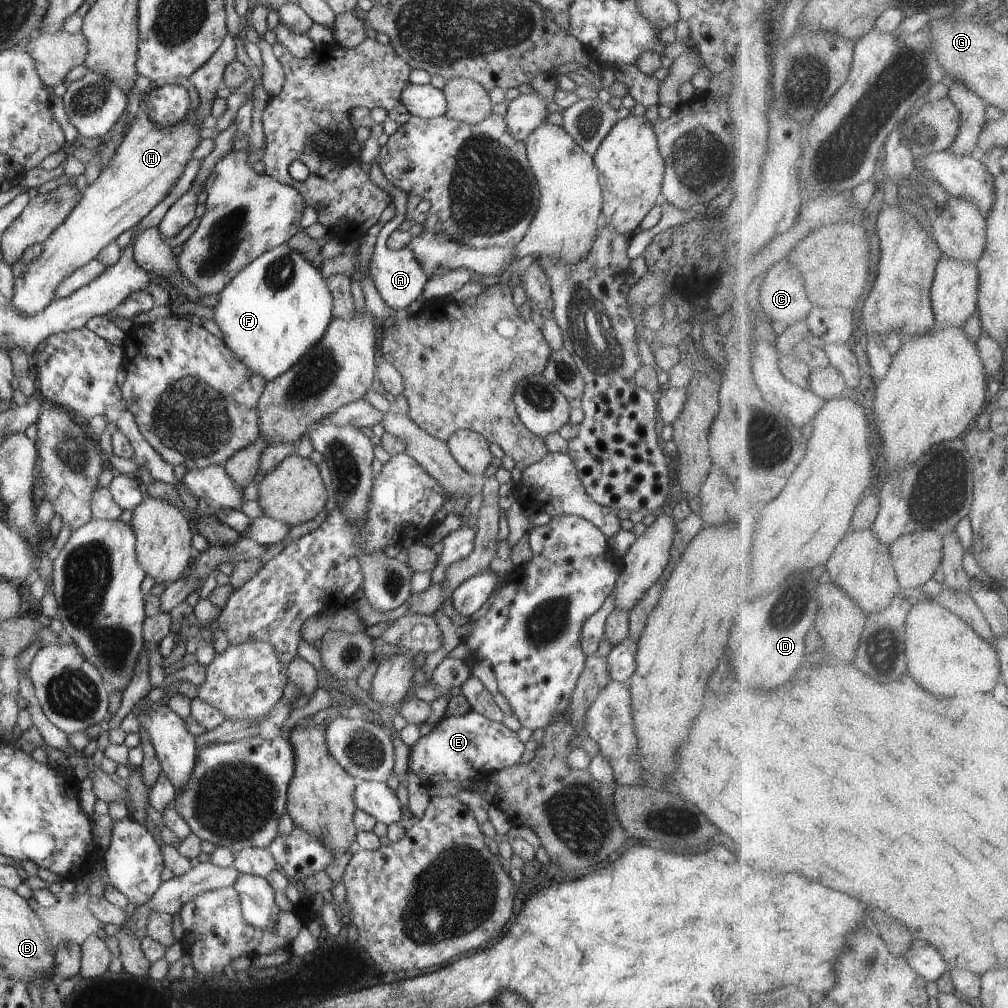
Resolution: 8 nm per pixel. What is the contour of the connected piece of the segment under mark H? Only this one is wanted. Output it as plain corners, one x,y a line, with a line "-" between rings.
195,114
162,129
153,122
142,126
134,119
107,168
81,193
82,199
66,220
42,243
43,251
40,256
28,265
21,278
15,280
14,296
10,304
23,315
32,316
43,311
54,300
56,287
66,277
94,260
122,232
135,228
144,216
170,194
182,178
192,152
203,140
200,132
206,127
204,124

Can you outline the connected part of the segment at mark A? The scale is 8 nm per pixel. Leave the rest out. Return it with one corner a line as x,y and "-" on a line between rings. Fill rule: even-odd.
372,162
370,170
368,170
368,176
372,183
390,195
396,207
394,218
384,224
382,230
379,231
374,253
370,262
369,277
373,280
374,286
380,293
382,300
384,300
390,308
393,308
395,311
398,308
408,308
414,300
418,300
418,298
420,298
429,278
422,270
416,255
408,247
395,251
387,247
387,241
390,234
398,229
401,223
406,219
407,201
409,195
400,190
400,188
394,186
384,176
382,169
376,162

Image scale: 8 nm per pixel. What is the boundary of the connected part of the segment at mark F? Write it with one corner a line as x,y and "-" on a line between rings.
287,244
278,245
276,248
261,254
256,260
253,260
246,268
243,268
236,274
233,280
230,280
230,282
226,284
226,286
218,293
218,298
218,303
213,306
214,318
212,320
222,331
222,340
238,360
241,360
252,372
259,373
260,376
263,376
267,382
274,380
276,377
284,374
287,370
290,370
290,368
292,368
292,366
294,366
294,364
296,364
310,348
315,344
318,344
333,320
333,298
325,278
322,277
321,270
317,269
313,264
310,264
310,262
303,257
302,253
292,250

